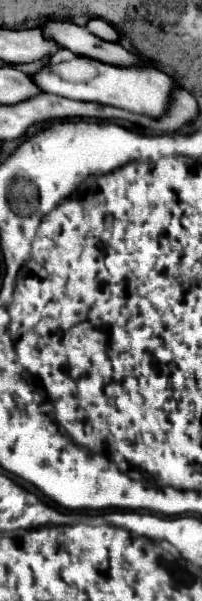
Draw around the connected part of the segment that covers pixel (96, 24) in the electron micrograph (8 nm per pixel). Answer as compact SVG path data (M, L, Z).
M91 20L91 22L87 24L87 30L89 30L91 34L99 36L101 40L107 40L107 42L117 42L117 40L119 40L119 30L117 30L113 24L105 22L105 20Z

